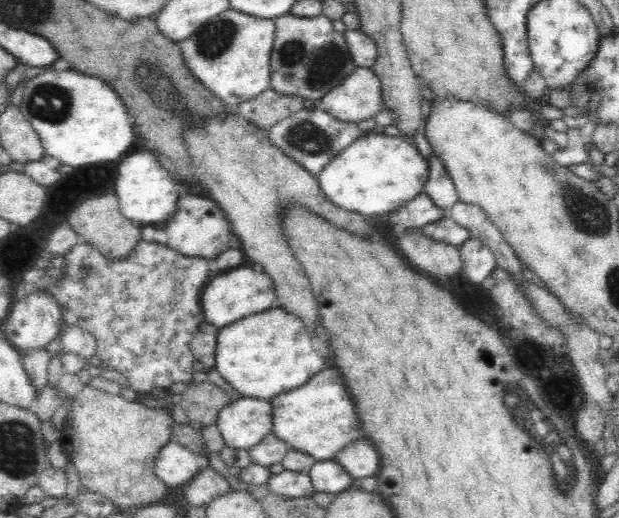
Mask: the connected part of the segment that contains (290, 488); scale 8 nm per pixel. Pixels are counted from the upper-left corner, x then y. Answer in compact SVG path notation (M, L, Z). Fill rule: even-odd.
M283 469L278 474L271 474L266 484L273 493L285 498L311 497L315 493L309 473L293 472Z

